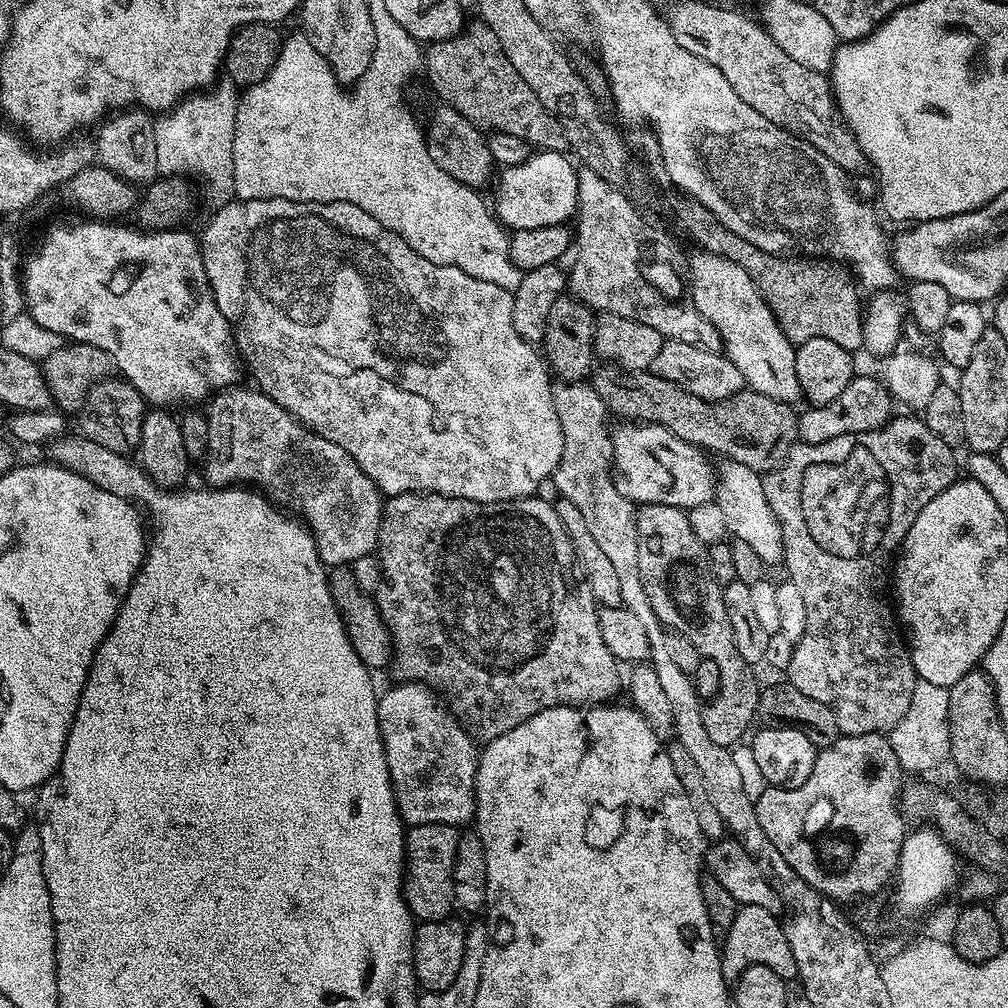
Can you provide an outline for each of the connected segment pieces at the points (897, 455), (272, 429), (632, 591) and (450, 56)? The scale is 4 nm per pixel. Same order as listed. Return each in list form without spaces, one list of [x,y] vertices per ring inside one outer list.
[[[896,414],[880,428],[875,428],[869,432],[859,432],[858,434],[842,434],[842,438],[830,438],[830,442],[818,442],[817,444],[793,443],[783,463],[773,468],[771,472],[763,477],[766,502],[770,504],[770,510],[774,514],[774,518],[780,523],[780,529],[782,530],[782,542],[784,543],[782,564],[783,567],[788,567],[787,579],[794,586],[798,586],[798,590],[802,593],[802,603],[806,606],[804,635],[795,641],[794,647],[791,649],[791,665],[787,669],[786,675],[788,676],[786,676],[786,680],[787,683],[793,684],[798,690],[802,690],[802,694],[807,694],[810,698],[816,699],[817,702],[822,702],[822,706],[830,706],[830,710],[834,710],[834,718],[838,722],[840,731],[845,736],[874,734],[875,732],[887,734],[891,732],[894,726],[898,726],[898,722],[902,722],[902,714],[906,714],[906,710],[910,710],[912,695],[915,694],[918,687],[918,677],[912,665],[912,654],[909,645],[898,627],[898,620],[894,615],[894,608],[890,603],[889,593],[888,596],[884,593],[884,571],[889,571],[890,561],[864,560],[864,562],[846,562],[846,558],[842,558],[842,554],[822,554],[820,550],[816,550],[810,544],[810,532],[815,530],[815,528],[856,528],[856,506],[858,506],[858,502],[864,504],[864,494],[862,494],[862,480],[864,480],[864,448],[862,446],[864,444],[872,448],[872,452],[878,456],[880,462],[886,462],[890,466],[906,464],[906,466],[914,468],[914,476],[918,476],[918,486],[914,486],[914,488],[918,488],[916,509],[919,512],[914,512],[912,506],[910,506],[908,518],[918,518],[918,514],[924,509],[926,502],[930,502],[935,496],[942,494],[942,490],[946,490],[950,485],[956,483],[958,473],[956,473],[956,456],[952,453],[954,451],[953,445],[948,444],[942,438],[938,438],[938,434],[934,434],[934,430],[930,430],[930,426],[926,426],[923,419],[916,417],[915,420],[912,417],[915,415],[904,415],[908,416]]]
[[[252,386],[240,387],[225,388],[207,401],[208,447],[202,457],[204,476],[208,479],[205,481],[213,488],[251,486],[263,492],[277,508],[295,514],[307,524],[320,561],[326,566],[351,566],[358,558],[373,555],[385,502],[374,481],[360,469],[354,458],[350,458],[350,454],[346,454],[346,450],[342,450],[342,446],[312,432],[265,392]]]
[[[560,382],[553,387],[552,401],[558,414],[558,422],[562,426],[562,458],[558,462],[552,479],[557,484],[559,495],[563,499],[574,502],[578,506],[582,518],[586,518],[586,526],[590,535],[598,541],[598,547],[604,551],[607,560],[614,566],[621,583],[621,605],[630,610],[642,622],[642,630],[646,630],[650,666],[658,676],[662,690],[665,691],[674,717],[672,731],[675,743],[686,748],[691,759],[702,774],[703,785],[706,786],[707,797],[711,805],[718,810],[719,817],[724,820],[724,827],[735,839],[741,841],[747,852],[757,861],[770,860],[777,863],[779,856],[776,848],[768,841],[762,826],[758,826],[756,806],[746,796],[742,786],[742,778],[738,766],[732,757],[732,748],[718,745],[706,734],[702,716],[702,700],[695,692],[691,675],[678,668],[669,655],[669,633],[660,619],[652,613],[650,598],[644,589],[644,583],[638,570],[638,530],[636,529],[636,508],[633,501],[620,493],[620,485],[614,479],[612,462],[612,437],[610,435],[610,413],[604,407],[602,398],[592,389],[588,382]]]
[[[482,22],[469,23],[448,40],[429,43],[422,64],[428,68],[428,80],[447,107],[458,110],[481,130],[523,133],[523,128],[553,128],[557,122],[538,102],[534,90],[522,82],[522,74],[510,66],[510,58],[502,50],[502,42],[494,38]]]

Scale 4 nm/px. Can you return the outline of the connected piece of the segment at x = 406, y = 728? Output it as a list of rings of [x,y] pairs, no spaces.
[[[411,682],[393,683],[393,688],[388,688],[379,693],[376,701],[376,709],[378,710],[378,726],[380,727],[380,741],[384,747],[386,754],[386,766],[390,770],[390,782],[394,790],[394,798],[396,799],[396,809],[400,812],[400,819],[405,825],[429,824],[430,822],[438,822],[439,824],[455,824],[463,826],[464,823],[471,821],[476,814],[476,762],[478,759],[478,744],[471,732],[452,715],[451,711],[446,707],[443,699],[432,689],[424,684],[413,684]]]

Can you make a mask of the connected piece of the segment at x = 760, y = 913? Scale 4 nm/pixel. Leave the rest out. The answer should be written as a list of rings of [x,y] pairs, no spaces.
[[[741,904],[734,914],[734,923],[731,924],[726,938],[720,948],[720,965],[724,979],[735,982],[750,966],[770,966],[774,974],[778,974],[786,981],[797,979],[794,950],[790,950],[790,942],[786,942],[783,923],[772,917],[773,913],[757,904]]]

